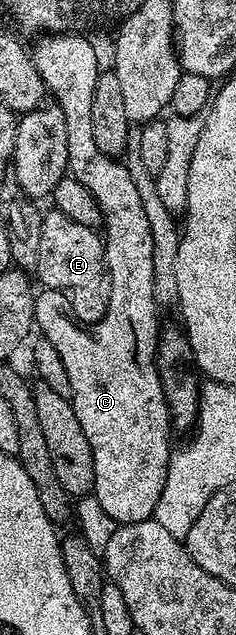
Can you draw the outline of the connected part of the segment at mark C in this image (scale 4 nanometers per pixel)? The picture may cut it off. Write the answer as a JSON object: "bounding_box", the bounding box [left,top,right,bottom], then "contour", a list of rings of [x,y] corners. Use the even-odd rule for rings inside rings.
{"bounding_box":[31,34,171,525],"contour":[[[45,34],[40,37],[41,41],[38,42],[37,49],[34,47],[31,55],[35,66],[39,70],[39,74],[43,78],[48,95],[55,101],[57,108],[63,110],[63,122],[67,126],[69,172],[80,184],[87,186],[87,190],[91,190],[91,194],[97,199],[104,227],[106,229],[109,227],[111,235],[122,236],[125,239],[125,256],[117,256],[114,260],[112,257],[107,264],[109,274],[109,308],[105,311],[104,320],[97,320],[94,324],[88,326],[82,324],[73,315],[73,307],[68,298],[63,293],[56,292],[50,288],[36,293],[33,302],[33,318],[36,331],[42,337],[46,338],[47,341],[51,342],[51,345],[55,346],[60,358],[63,360],[64,369],[67,370],[68,381],[71,382],[71,390],[73,391],[71,399],[73,401],[73,409],[75,410],[75,418],[79,418],[79,426],[83,426],[83,434],[87,434],[87,442],[91,442],[91,454],[93,455],[93,465],[95,466],[95,482],[93,483],[92,495],[99,498],[99,506],[103,506],[103,510],[107,510],[107,514],[111,514],[114,522],[118,525],[123,525],[130,524],[131,522],[143,522],[154,515],[156,504],[159,502],[160,494],[163,493],[165,479],[167,478],[171,455],[171,447],[169,448],[171,425],[169,423],[169,407],[163,394],[163,382],[159,378],[159,370],[157,369],[157,338],[159,335],[157,312],[159,313],[159,305],[153,293],[155,290],[155,262],[153,261],[153,247],[151,246],[151,226],[147,222],[147,213],[143,211],[143,198],[139,198],[139,189],[135,187],[135,178],[131,178],[128,167],[120,159],[103,154],[103,150],[99,150],[98,144],[95,143],[91,119],[91,97],[95,95],[95,82],[99,75],[99,67],[97,68],[97,52],[93,49],[93,44],[88,40],[89,38],[85,34]]]}

